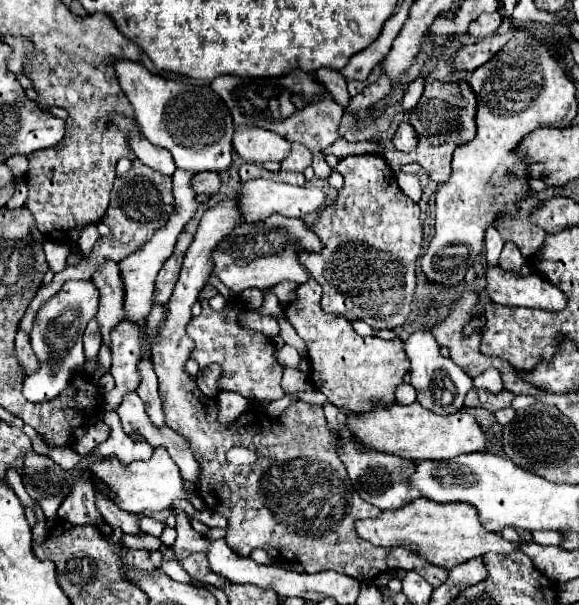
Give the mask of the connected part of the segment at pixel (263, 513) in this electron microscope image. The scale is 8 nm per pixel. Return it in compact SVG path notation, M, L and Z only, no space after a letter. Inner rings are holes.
M156 355L160 361L166 361L166 363L154 363L154 371L158 375L158 381L160 381L160 399L162 399L162 407L164 407L164 413L166 413L166 425L174 431L178 431L182 437L190 439L190 447L194 451L194 459L198 459L198 465L200 465L200 477L198 477L198 487L196 487L196 493L198 497L204 501L204 505L210 509L210 511L216 511L220 513L222 517L226 517L228 521L228 535L226 535L226 543L240 555L248 557L252 549L264 549L268 551L270 557L274 559L282 559L286 557L288 561L294 561L294 563L302 563L304 571L306 573L320 573L320 571L338 571L338 573L344 573L344 575L350 575L358 581L370 581L370 571L374 571L374 577L378 573L384 573L386 569L388 571L396 571L396 569L404 569L404 571L416 571L418 575L422 575L432 587L440 587L442 583L446 583L446 569L440 569L436 565L430 565L426 563L424 559L420 559L418 555L414 555L412 551L406 551L404 547L392 547L392 549L386 549L386 547L376 547L376 545L370 545L368 541L360 539L354 531L354 521L356 519L366 519L366 517L376 517L380 515L380 509L366 503L364 499L360 499L360 495L354 491L348 475L346 475L346 467L342 465L342 461L338 459L338 455L332 451L332 435L326 427L326 417L324 417L324 411L322 411L322 405L310 405L310 403L304 403L304 401L296 401L292 405L286 407L286 411L280 415L280 419L270 419L266 417L266 413L258 413L258 411L244 411L232 425L222 425L218 423L218 403L212 403L212 399L206 399L202 395L202 391L198 389L196 385L196 379L190 377L184 369L184 361L188 359L188 355Z

